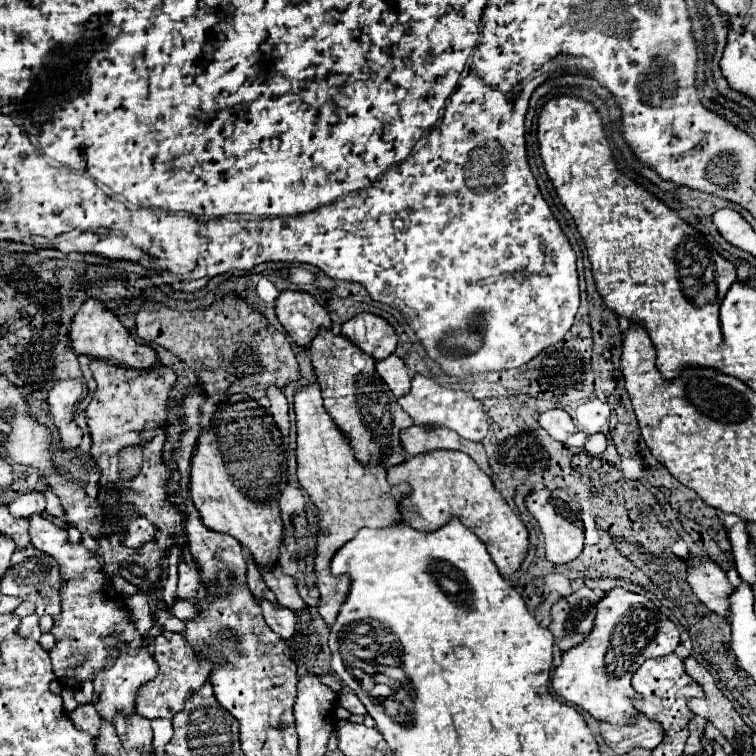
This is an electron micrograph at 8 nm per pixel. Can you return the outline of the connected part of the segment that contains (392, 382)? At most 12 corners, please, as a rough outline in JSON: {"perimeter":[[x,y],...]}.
{"perimeter":[[400,357],[378,361],[376,371],[396,397],[410,391]]}

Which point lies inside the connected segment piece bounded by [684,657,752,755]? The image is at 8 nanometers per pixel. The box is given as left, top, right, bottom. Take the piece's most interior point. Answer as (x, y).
(715, 708)

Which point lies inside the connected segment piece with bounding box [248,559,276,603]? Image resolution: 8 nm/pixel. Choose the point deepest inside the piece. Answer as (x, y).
(255, 584)

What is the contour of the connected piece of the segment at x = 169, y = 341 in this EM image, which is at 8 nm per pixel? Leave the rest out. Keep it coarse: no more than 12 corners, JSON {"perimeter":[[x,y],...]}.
{"perimeter":[[234,293],[190,313],[148,301],[136,333],[214,405],[302,377],[286,335]]}

